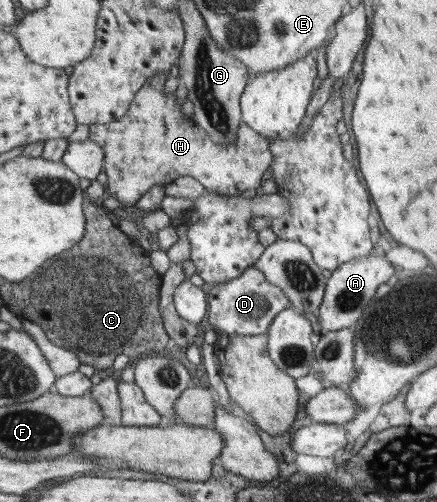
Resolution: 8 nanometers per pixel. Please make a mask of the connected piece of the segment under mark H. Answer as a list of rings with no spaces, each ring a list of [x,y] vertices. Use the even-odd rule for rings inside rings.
[[[167,74],[150,79],[134,96],[134,102],[123,118],[109,124],[89,126],[89,138],[100,144],[105,152],[105,173],[108,177],[110,195],[120,201],[121,205],[134,205],[154,185],[166,186],[184,175],[198,180],[206,190],[214,190],[220,194],[230,193],[232,196],[260,187],[264,174],[270,171],[274,159],[270,150],[270,140],[242,121],[242,125],[236,129],[238,139],[235,145],[213,143],[206,129],[198,125],[194,114],[185,116],[182,105],[176,103],[177,93],[164,94],[164,83],[168,77]]]

